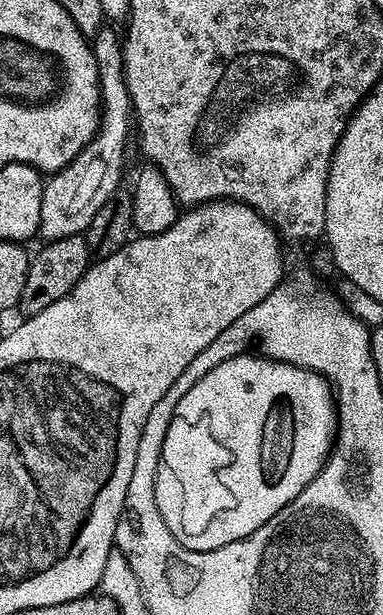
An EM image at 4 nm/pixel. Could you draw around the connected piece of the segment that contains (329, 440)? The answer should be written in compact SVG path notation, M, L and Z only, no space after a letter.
M244 355L221 363L221 367L213 367L213 371L209 371L209 375L205 375L205 379L201 379L201 383L196 383L185 394L185 399L181 399L181 403L177 403L173 423L169 423L169 435L165 435L163 465L166 472L168 469L175 476L175 481L179 484L180 491L183 492L183 510L179 513L177 536L184 547L204 553L245 539L250 533L257 531L257 527L261 527L266 521L273 519L273 515L277 515L277 511L281 511L281 507L285 507L293 499L297 499L297 495L301 495L301 491L305 491L307 484L318 475L319 470L327 462L327 458L331 456L337 432L337 409L333 398L333 389L324 381L322 375L314 373L312 369L303 369L300 365L273 361L270 357L262 355Z

